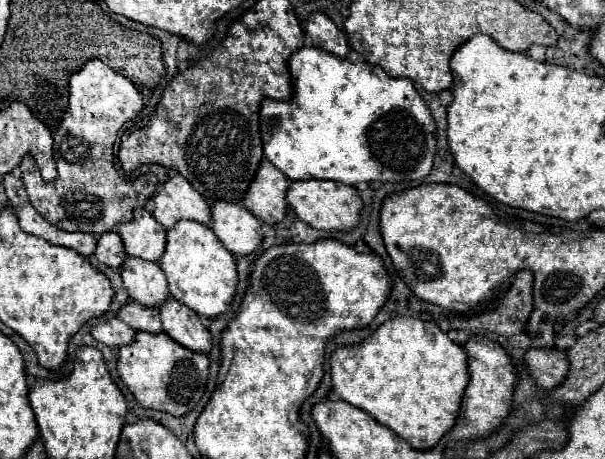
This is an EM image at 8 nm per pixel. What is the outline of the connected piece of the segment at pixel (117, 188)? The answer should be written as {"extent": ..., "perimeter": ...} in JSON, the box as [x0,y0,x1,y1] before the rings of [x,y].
{"extent":[20,59,156,233],"perimeter":[[[90,59],[70,75],[70,103],[54,135],[54,161],[58,177],[44,181],[32,157],[20,163],[24,187],[34,209],[52,225],[64,231],[104,233],[114,231],[116,223],[132,219],[132,209],[144,203],[156,191],[156,181],[124,179],[114,163],[114,143],[124,125],[144,107],[138,87],[116,73],[100,59]]]}

